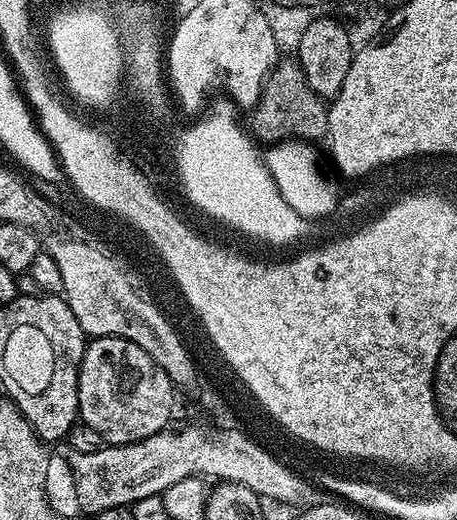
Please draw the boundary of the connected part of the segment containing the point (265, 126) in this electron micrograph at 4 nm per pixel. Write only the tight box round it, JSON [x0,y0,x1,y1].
[251,60,329,144]

